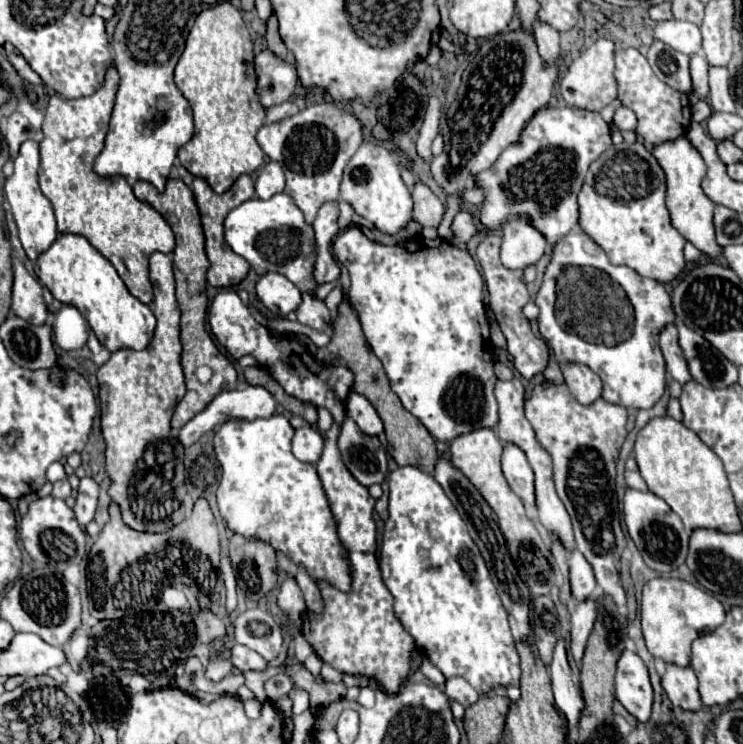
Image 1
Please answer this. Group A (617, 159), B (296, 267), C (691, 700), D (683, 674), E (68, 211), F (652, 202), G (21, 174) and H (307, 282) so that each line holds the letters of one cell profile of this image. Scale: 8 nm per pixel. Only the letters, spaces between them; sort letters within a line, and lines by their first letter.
A F
B H
C D
E
G

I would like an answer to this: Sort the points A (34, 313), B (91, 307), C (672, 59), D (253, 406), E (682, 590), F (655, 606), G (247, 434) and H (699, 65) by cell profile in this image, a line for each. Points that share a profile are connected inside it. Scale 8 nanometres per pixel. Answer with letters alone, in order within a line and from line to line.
A
B
C
D
E F
G
H

